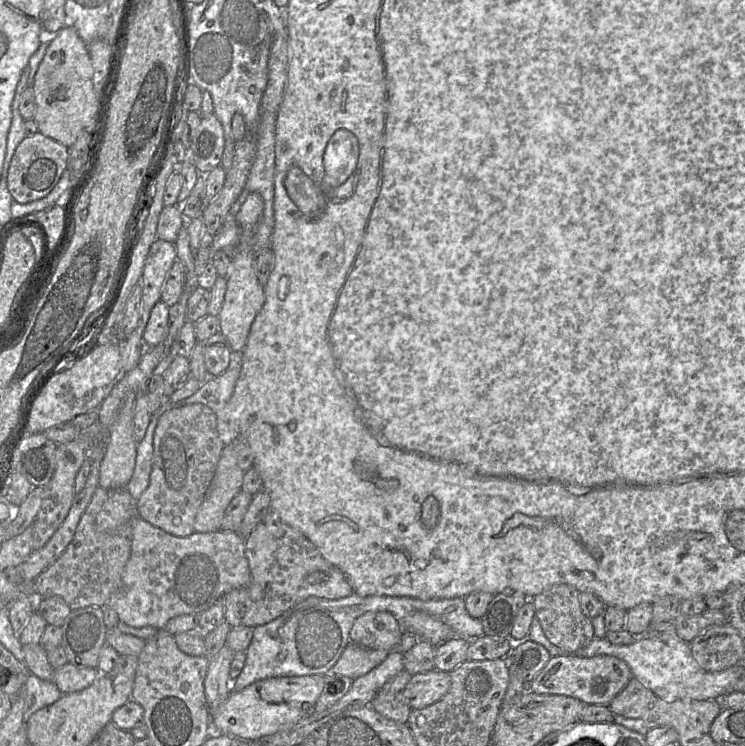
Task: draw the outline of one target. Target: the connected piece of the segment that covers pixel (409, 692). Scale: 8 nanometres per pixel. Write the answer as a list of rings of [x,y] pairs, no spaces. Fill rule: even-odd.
[[[434,669],[412,675],[401,694],[412,710],[421,709],[441,700],[450,685],[450,672]]]

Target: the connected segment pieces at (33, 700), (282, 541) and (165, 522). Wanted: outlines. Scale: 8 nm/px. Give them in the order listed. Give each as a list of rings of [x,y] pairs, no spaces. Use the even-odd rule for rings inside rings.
[[[30,673],[22,689],[25,699],[23,723],[28,729],[30,717],[38,710],[47,707],[62,697],[62,692],[52,681],[46,681]]]
[[[272,510],[245,539],[245,547],[250,582],[247,586],[231,590],[223,598],[224,621],[233,628],[255,628],[267,624],[308,597],[336,600],[353,593],[347,577],[327,562],[301,532],[283,523]],[[316,571],[326,573],[327,579],[317,584],[310,583],[307,576]]]
[[[201,403],[170,407],[159,419],[153,444],[153,467],[150,482],[137,501],[138,514],[148,523],[171,535],[188,537],[195,532],[196,515],[210,488],[225,447],[217,431],[217,417],[208,406]]]

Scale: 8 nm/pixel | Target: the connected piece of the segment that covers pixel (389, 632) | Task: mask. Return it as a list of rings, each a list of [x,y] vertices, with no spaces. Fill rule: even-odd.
[[[366,612],[353,623],[350,642],[370,648],[392,651],[398,645],[404,629],[389,612]]]

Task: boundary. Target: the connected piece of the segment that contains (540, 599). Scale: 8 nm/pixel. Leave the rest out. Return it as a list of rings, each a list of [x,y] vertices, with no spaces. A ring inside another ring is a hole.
[[[558,584],[534,596],[531,600],[546,638],[566,654],[586,647],[595,637],[593,623],[582,611],[580,592],[568,584]]]

